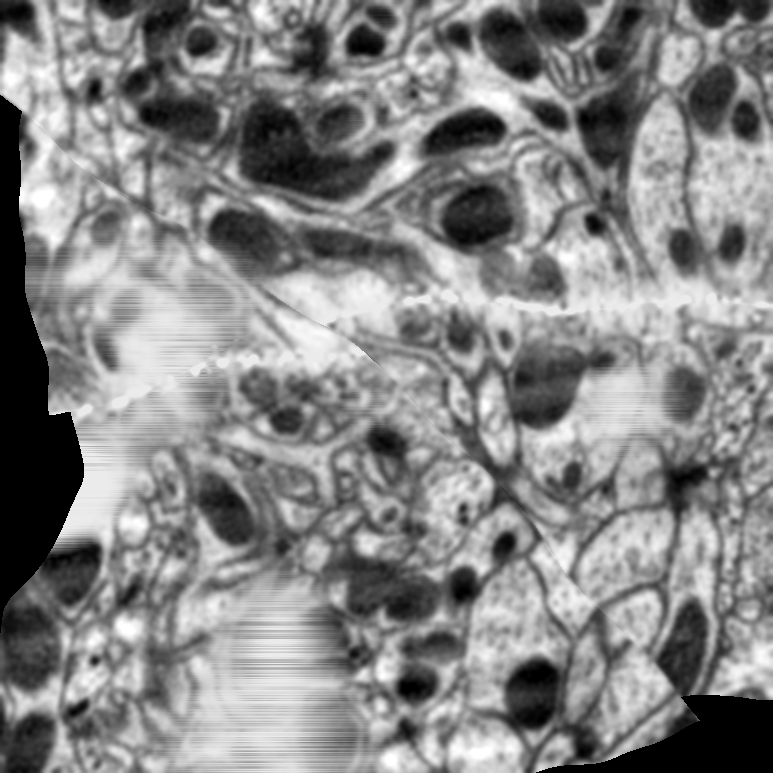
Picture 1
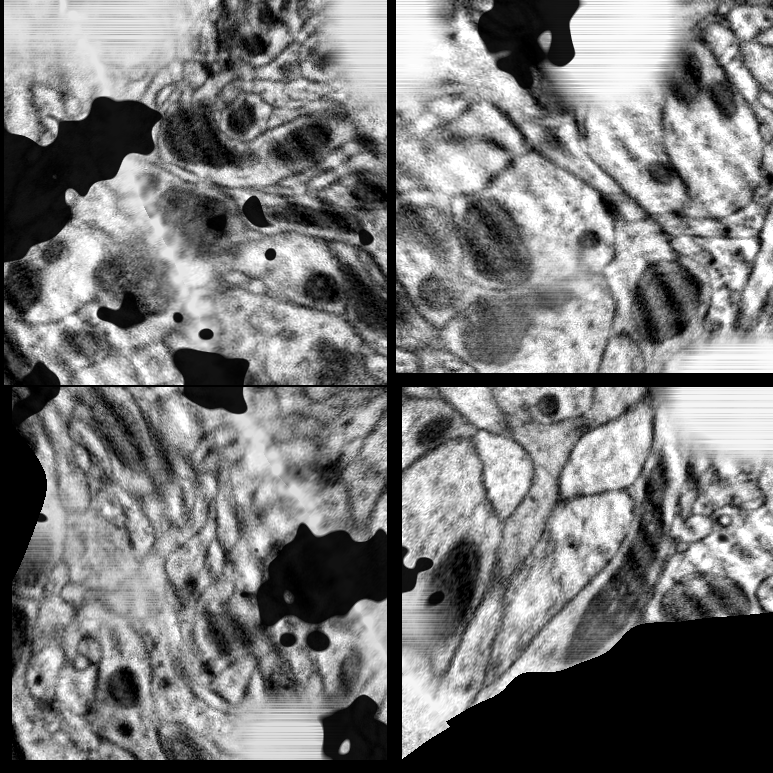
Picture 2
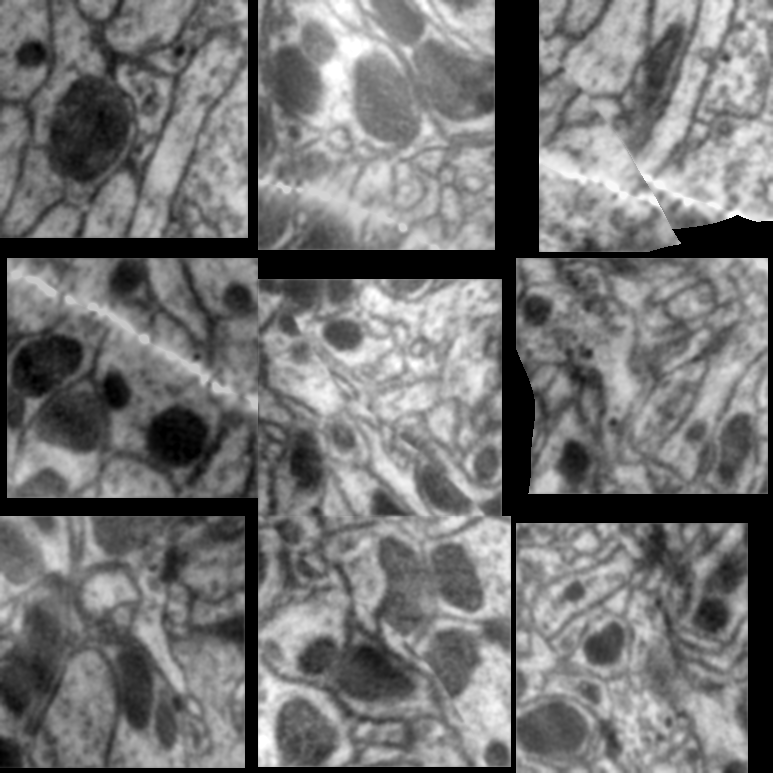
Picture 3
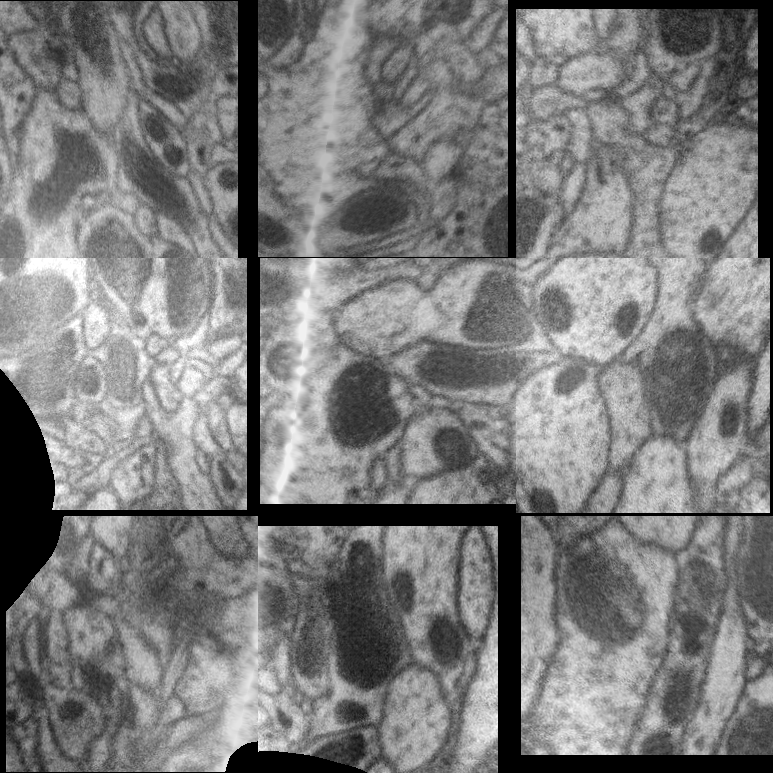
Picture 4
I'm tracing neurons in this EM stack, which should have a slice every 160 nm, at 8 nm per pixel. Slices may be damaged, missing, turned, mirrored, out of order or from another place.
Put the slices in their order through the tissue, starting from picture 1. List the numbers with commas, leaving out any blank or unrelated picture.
1, 2, 3, 4

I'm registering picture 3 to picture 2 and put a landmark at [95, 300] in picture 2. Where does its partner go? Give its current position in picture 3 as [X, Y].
[352, 122]

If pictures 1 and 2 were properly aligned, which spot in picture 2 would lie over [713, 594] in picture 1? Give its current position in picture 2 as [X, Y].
[671, 510]

